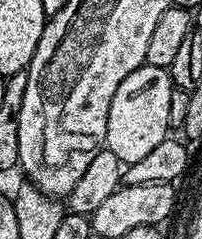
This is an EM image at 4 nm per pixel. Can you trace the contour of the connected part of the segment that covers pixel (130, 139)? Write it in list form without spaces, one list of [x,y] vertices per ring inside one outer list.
[[[147,64],[141,65],[136,71],[132,71],[132,75],[128,75],[128,79],[124,79],[124,83],[120,83],[120,87],[116,87],[116,95],[112,95],[112,107],[108,107],[105,148],[110,149],[112,155],[116,155],[116,159],[122,161],[123,166],[144,159],[144,155],[148,155],[148,151],[160,147],[160,143],[167,140],[168,134],[171,132],[168,111],[172,107],[172,99],[175,95],[176,86],[169,72]]]

